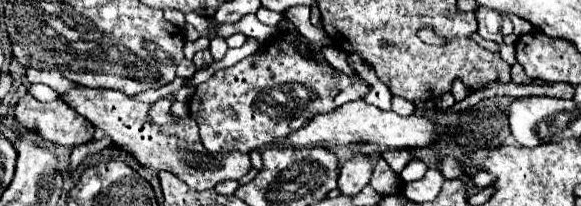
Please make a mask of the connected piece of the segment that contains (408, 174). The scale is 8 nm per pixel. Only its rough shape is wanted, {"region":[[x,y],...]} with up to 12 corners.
{"region":[[414,159],[404,167],[402,179],[406,183],[418,181],[426,173],[426,163]]}

